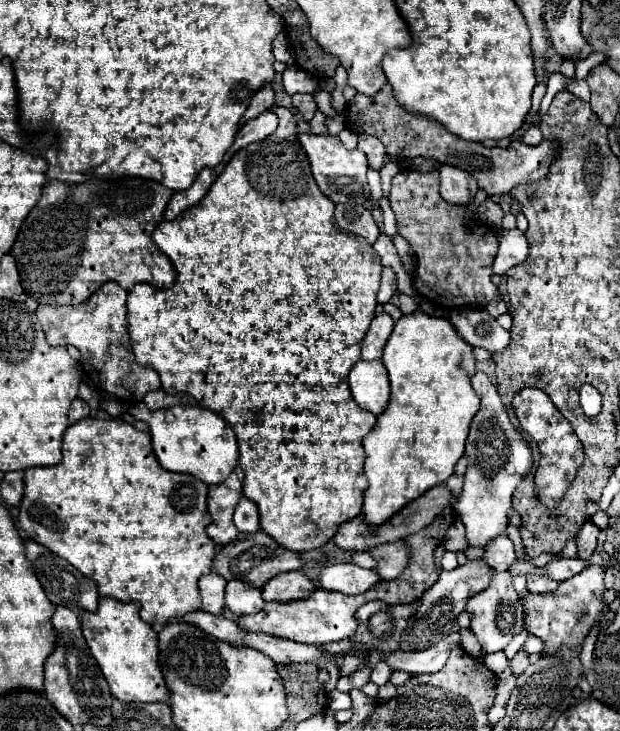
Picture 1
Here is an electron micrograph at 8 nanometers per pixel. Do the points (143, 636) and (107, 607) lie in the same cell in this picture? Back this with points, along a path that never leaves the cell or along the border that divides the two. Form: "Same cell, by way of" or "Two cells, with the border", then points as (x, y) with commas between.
Same cell, by way of (142, 631)

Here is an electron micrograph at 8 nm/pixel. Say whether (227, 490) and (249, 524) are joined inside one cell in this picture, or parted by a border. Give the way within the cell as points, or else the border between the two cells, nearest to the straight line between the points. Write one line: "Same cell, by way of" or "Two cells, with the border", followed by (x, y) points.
Two cells, with the border (240, 535), (238, 528), (235, 526), (233, 520), (233, 514), (236, 505), (238, 505), (240, 499), (243, 496)

